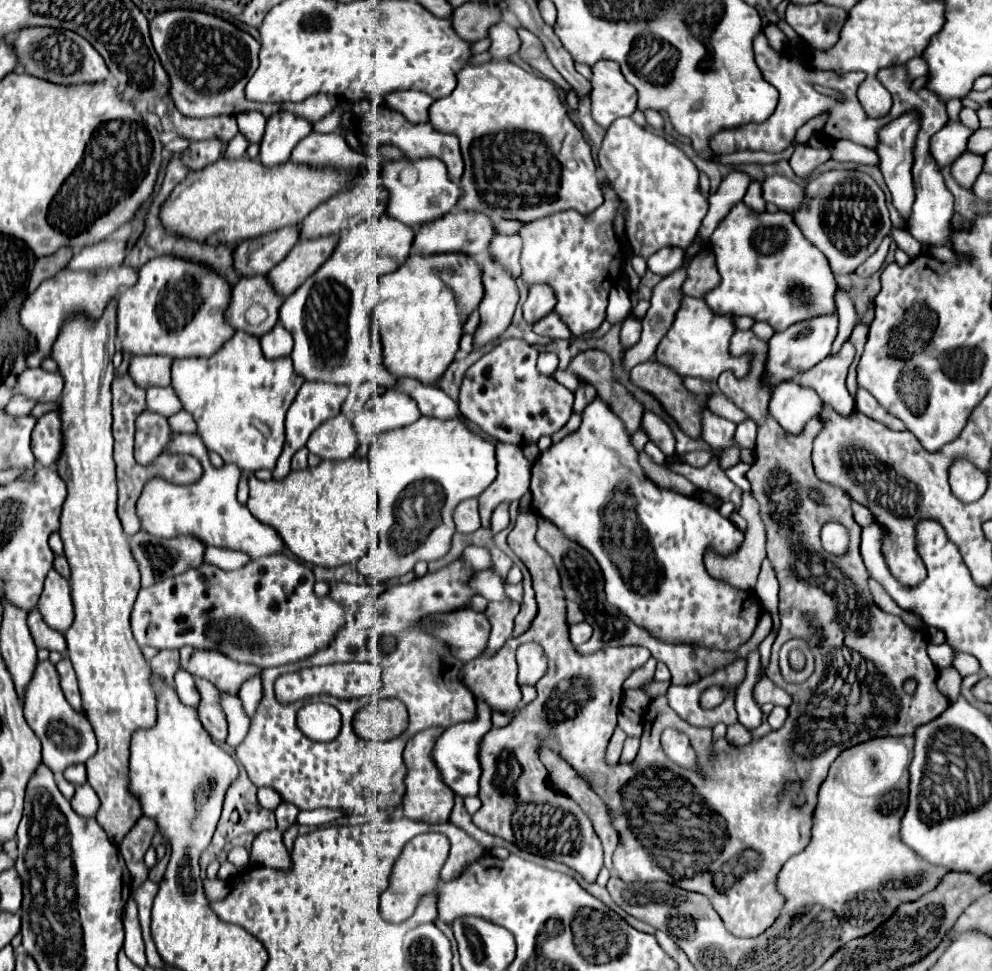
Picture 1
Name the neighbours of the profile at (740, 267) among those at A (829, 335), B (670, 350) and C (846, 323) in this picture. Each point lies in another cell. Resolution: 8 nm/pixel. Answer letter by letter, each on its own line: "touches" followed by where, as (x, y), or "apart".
A: touches (804, 320)
B: touches (714, 310)
C: touches (834, 300)

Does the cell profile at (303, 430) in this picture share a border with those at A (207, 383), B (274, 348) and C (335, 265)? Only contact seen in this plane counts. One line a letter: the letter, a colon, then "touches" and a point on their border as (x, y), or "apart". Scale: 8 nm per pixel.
A: touches (284, 426)
B: apart
C: touches (327, 382)

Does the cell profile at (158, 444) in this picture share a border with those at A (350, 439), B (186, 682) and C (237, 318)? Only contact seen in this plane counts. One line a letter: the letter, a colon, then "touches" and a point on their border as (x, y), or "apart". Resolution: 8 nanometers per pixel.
A: apart
B: apart
C: apart

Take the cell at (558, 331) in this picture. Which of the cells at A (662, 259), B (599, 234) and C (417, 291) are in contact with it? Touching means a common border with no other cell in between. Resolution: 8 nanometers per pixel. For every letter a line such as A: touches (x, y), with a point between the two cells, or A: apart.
A: apart
B: touches (564, 322)
C: apart

